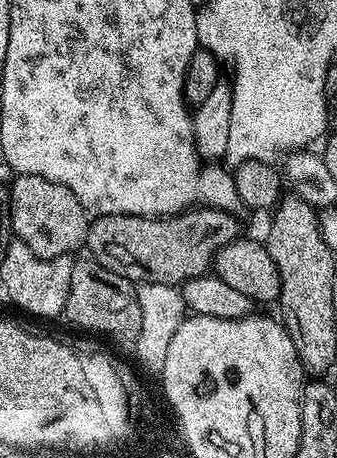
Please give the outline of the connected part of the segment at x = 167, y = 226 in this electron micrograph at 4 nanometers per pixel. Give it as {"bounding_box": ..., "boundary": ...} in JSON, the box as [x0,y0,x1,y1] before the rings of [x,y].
{"bounding_box":[86,207,240,286],"boundary":[[[192,207],[170,217],[134,217],[133,215],[105,215],[95,217],[88,227],[86,248],[91,248],[90,256],[101,262],[109,271],[119,273],[132,283],[144,285],[182,286],[194,277],[204,276],[214,266],[215,257],[226,245],[240,240],[240,218],[224,209]]]}

